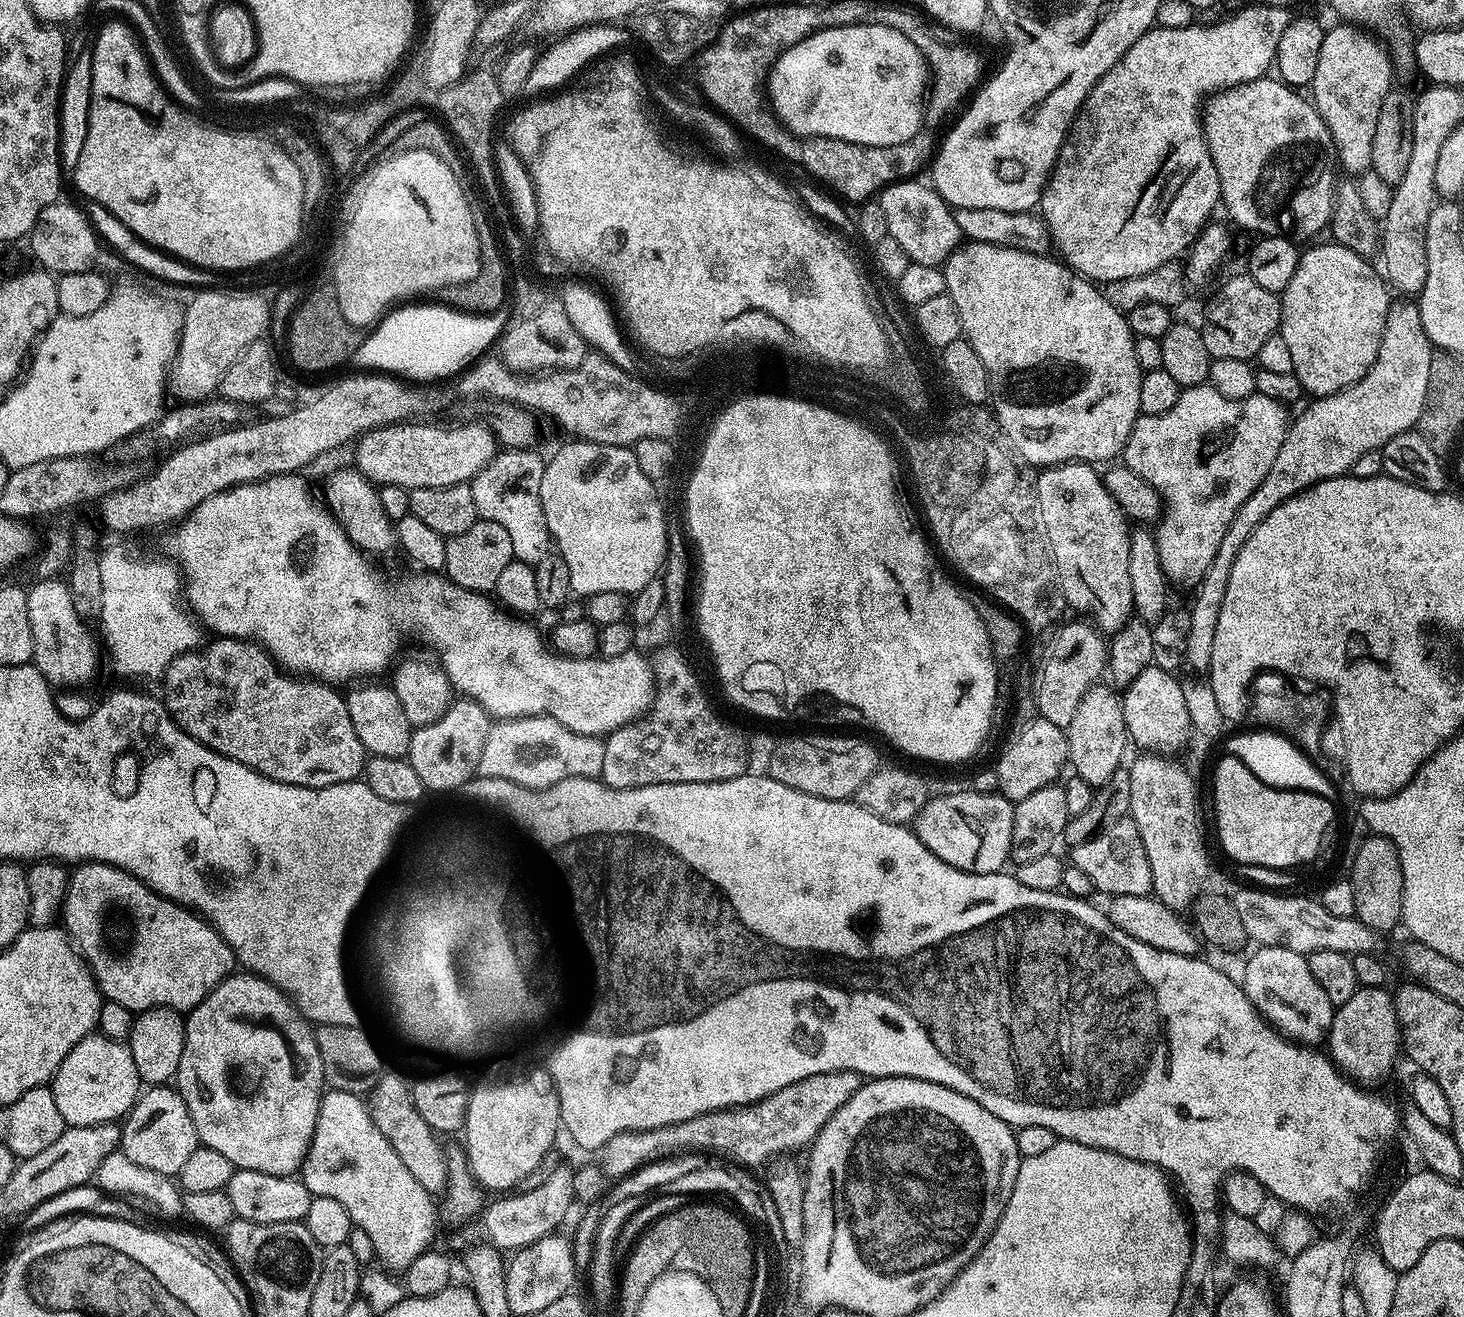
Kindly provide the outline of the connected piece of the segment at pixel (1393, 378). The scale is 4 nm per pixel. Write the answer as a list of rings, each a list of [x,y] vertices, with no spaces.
[[[1393,303],[1388,310],[1386,326],[1382,332],[1382,342],[1378,346],[1378,354],[1374,358],[1374,366],[1356,384],[1344,388],[1332,396],[1313,399],[1312,405],[1291,421],[1286,438],[1282,442],[1282,450],[1278,450],[1278,458],[1274,458],[1274,466],[1270,466],[1270,474],[1262,478],[1262,486],[1242,502],[1238,514],[1228,523],[1226,534],[1222,534],[1222,542],[1218,545],[1218,554],[1214,554],[1206,574],[1194,586],[1196,592],[1192,596],[1192,609],[1188,612],[1188,633],[1184,636],[1184,660],[1196,672],[1207,673],[1212,667],[1214,654],[1214,630],[1218,630],[1218,614],[1222,614],[1222,602],[1226,602],[1226,586],[1230,586],[1230,570],[1234,570],[1234,558],[1238,558],[1238,550],[1262,526],[1262,522],[1273,510],[1278,510],[1282,502],[1293,500],[1300,492],[1315,489],[1318,482],[1329,480],[1335,476],[1351,473],[1354,462],[1362,458],[1362,454],[1379,452],[1390,438],[1403,432],[1413,431],[1423,412],[1427,396],[1427,382],[1430,377],[1430,366],[1434,357],[1434,349],[1426,330],[1422,326],[1419,303]]]

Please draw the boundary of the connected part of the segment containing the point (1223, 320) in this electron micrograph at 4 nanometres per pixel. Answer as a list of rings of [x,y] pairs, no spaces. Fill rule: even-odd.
[[[1247,274],[1232,276],[1208,308],[1208,321],[1202,324],[1206,350],[1213,360],[1236,358],[1256,360],[1258,350],[1280,330],[1280,296],[1254,282]]]

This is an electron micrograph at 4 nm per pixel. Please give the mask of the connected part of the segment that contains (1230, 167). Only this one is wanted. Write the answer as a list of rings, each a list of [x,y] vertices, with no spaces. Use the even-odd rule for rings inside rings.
[[[1265,74],[1259,80],[1252,80],[1249,84],[1240,84],[1237,88],[1225,89],[1219,96],[1213,97],[1208,104],[1209,110],[1203,113],[1204,136],[1208,139],[1208,149],[1210,150],[1210,158],[1214,162],[1214,170],[1218,170],[1218,178],[1220,179],[1220,199],[1222,208],[1228,211],[1228,216],[1240,228],[1245,228],[1248,232],[1256,232],[1257,237],[1262,236],[1286,236],[1289,240],[1303,242],[1311,236],[1316,236],[1320,231],[1327,229],[1332,222],[1332,207],[1336,202],[1336,190],[1338,187],[1338,179],[1336,180],[1336,168],[1338,172],[1338,157],[1336,147],[1334,146],[1334,138],[1330,134],[1330,130],[1326,126],[1326,122],[1322,122],[1322,118],[1318,114],[1316,105],[1311,99],[1300,97],[1301,93],[1297,89],[1287,85],[1279,78],[1273,78],[1271,75]]]

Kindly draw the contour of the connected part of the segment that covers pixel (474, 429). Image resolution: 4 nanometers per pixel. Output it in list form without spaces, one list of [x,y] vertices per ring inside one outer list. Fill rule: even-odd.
[[[405,422],[370,430],[355,441],[355,467],[373,484],[393,484],[406,489],[467,484],[492,460],[498,439],[487,423],[452,424],[443,428],[428,422]]]

